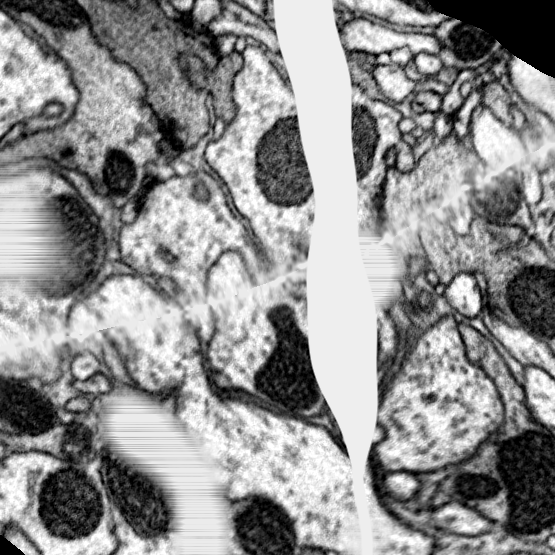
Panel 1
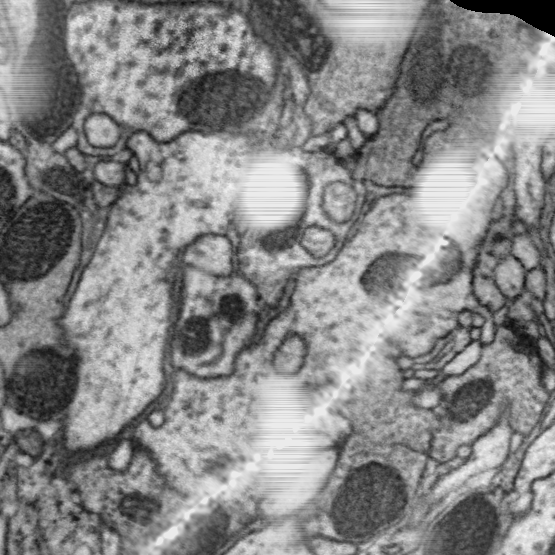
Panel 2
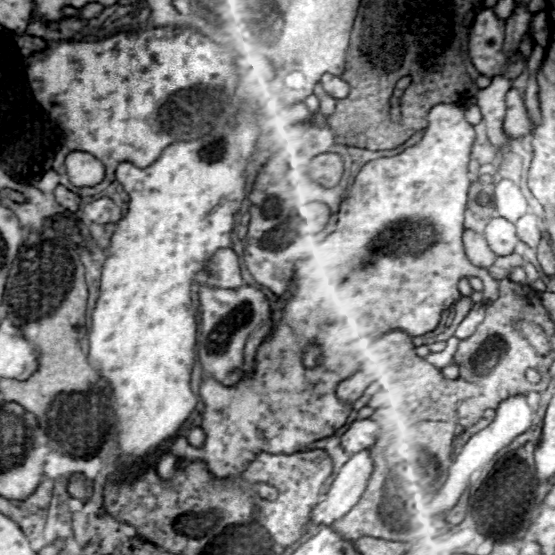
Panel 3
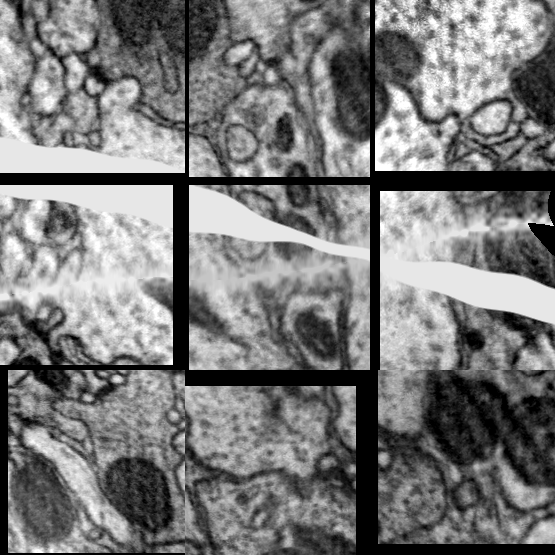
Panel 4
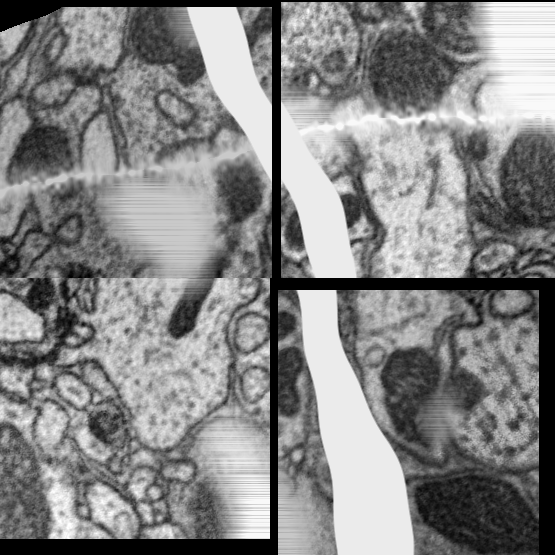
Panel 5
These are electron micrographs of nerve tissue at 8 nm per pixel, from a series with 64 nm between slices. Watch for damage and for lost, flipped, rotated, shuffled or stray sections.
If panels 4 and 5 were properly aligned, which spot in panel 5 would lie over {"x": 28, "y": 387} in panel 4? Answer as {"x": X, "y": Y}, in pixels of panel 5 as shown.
{"x": 13, "y": 288}

